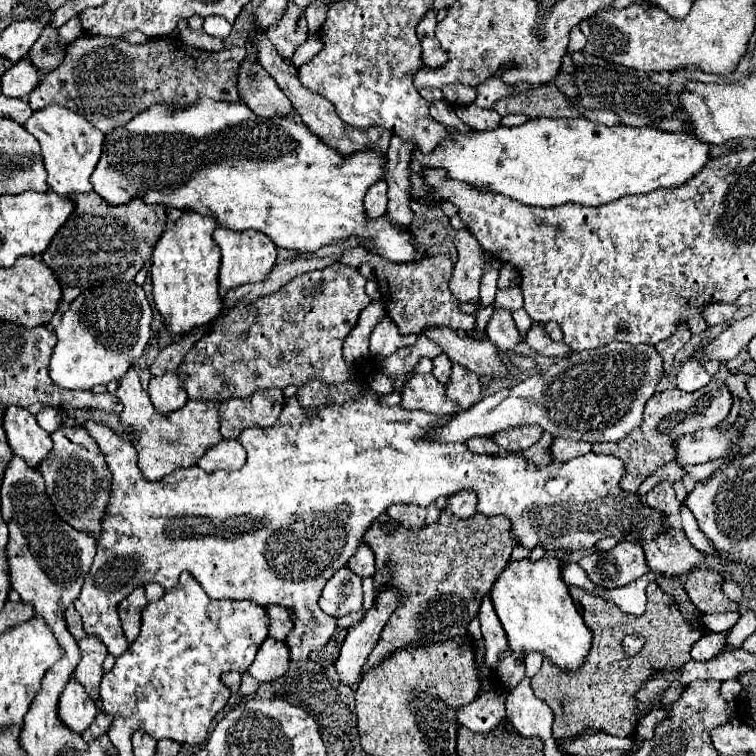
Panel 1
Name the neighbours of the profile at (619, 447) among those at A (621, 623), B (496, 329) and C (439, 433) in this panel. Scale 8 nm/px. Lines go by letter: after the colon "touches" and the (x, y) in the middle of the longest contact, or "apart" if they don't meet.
A: apart
B: apart
C: touches (629, 431)

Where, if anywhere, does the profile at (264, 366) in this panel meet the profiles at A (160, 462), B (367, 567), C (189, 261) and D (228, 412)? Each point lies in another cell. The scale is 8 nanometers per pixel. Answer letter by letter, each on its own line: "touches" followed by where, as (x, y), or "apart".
A: touches (204, 399)
B: apart
C: touches (215, 320)
D: touches (250, 395)

